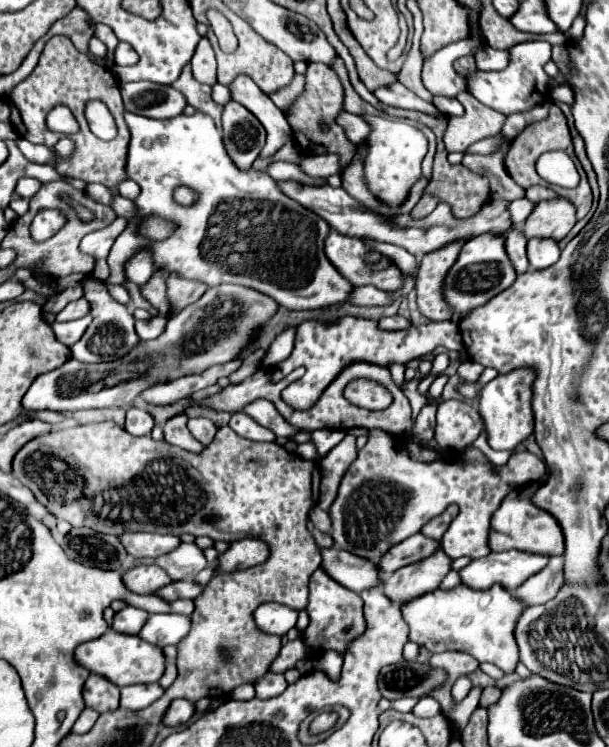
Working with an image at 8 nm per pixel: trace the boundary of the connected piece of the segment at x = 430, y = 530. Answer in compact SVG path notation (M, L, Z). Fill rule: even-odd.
M448 507L440 517L432 519L432 521L422 529L422 533L424 533L426 537L432 537L432 539L442 539L442 535L446 533L448 525L452 523L452 519L454 519L456 515L458 515L458 507Z

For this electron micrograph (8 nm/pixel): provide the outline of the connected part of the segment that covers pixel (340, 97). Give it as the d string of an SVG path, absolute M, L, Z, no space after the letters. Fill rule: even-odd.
M310 63L306 71L306 91L298 97L298 101L292 105L292 109L284 111L288 117L288 123L294 131L294 137L302 151L306 155L322 155L322 153L338 153L342 159L342 165L348 165L356 153L356 145L346 137L344 129L336 123L336 117L344 109L344 89L334 69L322 63ZM320 121L326 121L330 125L328 135L322 133Z

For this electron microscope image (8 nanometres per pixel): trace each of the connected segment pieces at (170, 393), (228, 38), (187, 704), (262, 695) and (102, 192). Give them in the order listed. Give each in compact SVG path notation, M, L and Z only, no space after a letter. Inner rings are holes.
M234 359L234 361L224 363L224 365L214 365L214 367L206 369L200 375L186 375L186 377L180 377L176 381L168 381L168 383L150 387L150 389L144 391L142 399L148 405L168 407L168 405L172 405L172 403L176 403L180 399L190 397L192 393L196 393L196 391L200 391L200 389L204 389L208 385L214 385L220 377L232 375L238 367L240 367L240 359Z
M208 11L208 21L210 21L210 27L212 31L216 33L218 37L218 43L220 43L220 49L226 51L226 53L232 53L236 49L236 35L232 31L232 25L226 21L226 17L218 11Z
M176 699L168 707L168 713L164 715L164 725L170 725L170 727L184 725L184 723L188 723L192 719L194 711L196 709L194 709L192 701L188 701L188 699Z
M266 673L262 679L256 681L256 697L258 699L270 699L276 697L280 693L284 693L284 689L288 687L284 675L280 673Z
M86 185L86 191L92 199L96 199L98 203L106 203L106 205L112 205L112 197L116 195L114 189L108 189L104 185Z

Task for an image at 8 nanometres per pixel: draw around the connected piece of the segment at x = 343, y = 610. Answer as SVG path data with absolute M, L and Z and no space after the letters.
M318 567L314 571L314 575L310 577L310 603L308 603L306 611L310 615L310 625L304 631L304 641L310 649L316 649L316 651L334 649L338 653L344 653L346 645L354 637L362 635L366 629L360 595L352 593L350 589L344 589L340 583L332 581L332 577L328 577L322 567Z

